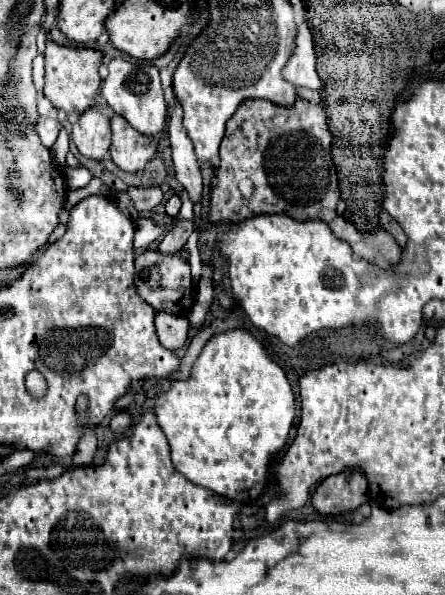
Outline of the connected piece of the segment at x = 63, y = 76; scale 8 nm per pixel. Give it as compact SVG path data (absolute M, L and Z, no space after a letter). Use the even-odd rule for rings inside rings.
M47 39L45 45L45 87L43 95L65 113L83 113L95 103L95 93L101 89L101 77L99 77L99 65L103 59L103 53L97 49L87 47L65 47L57 45L55 41Z

